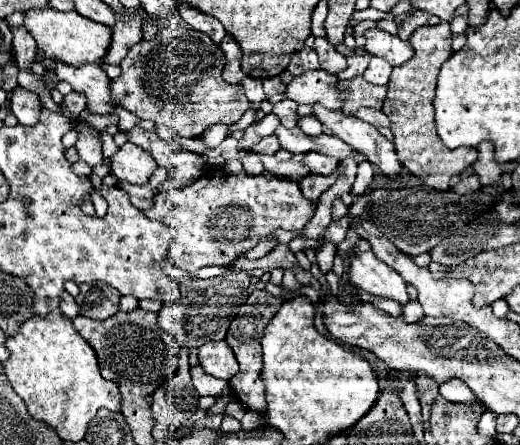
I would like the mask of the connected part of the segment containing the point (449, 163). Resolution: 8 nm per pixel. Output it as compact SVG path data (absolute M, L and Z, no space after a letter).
M446 21L434 25L434 27L422 27L416 29L410 37L410 45L414 47L414 57L394 67L394 73L388 83L388 93L384 99L382 111L392 121L392 133L394 133L394 149L400 157L400 163L408 169L408 173L418 175L424 185L448 191L450 189L450 177L460 175L466 167L474 165L478 159L478 149L474 147L458 147L448 149L442 145L442 139L438 137L434 129L434 89L436 89L436 75L440 67L446 63L446 59L452 55L452 31Z

